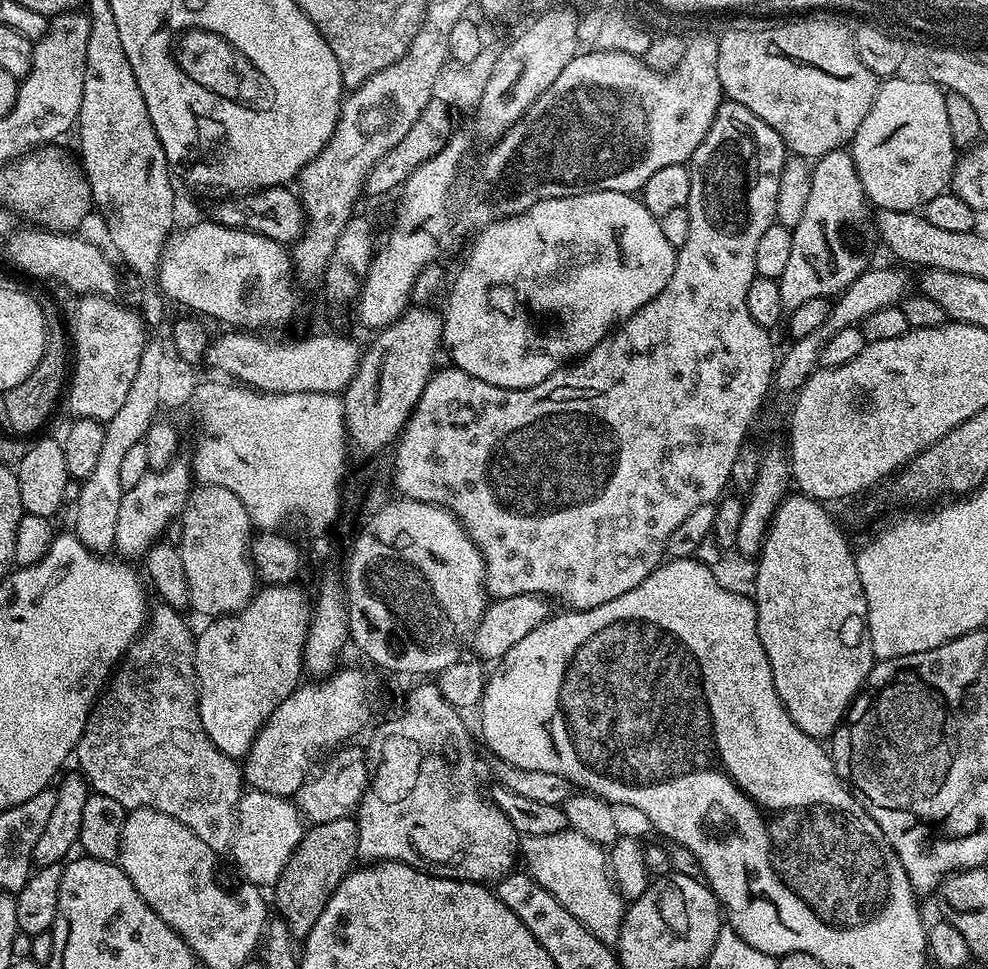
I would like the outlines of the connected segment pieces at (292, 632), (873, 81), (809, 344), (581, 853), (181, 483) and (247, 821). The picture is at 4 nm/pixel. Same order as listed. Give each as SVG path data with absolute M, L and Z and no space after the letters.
M295 583L274 584L259 589L245 608L235 614L219 617L218 622L208 622L204 633L196 641L196 683L200 693L200 717L202 726L222 750L233 758L243 757L250 750L252 738L260 727L274 714L276 705L301 687L302 649L308 637L310 596L299 592Z
M800 14L795 18L740 18L737 20L740 21L730 25L724 33L719 33L718 36L718 82L721 93L727 99L738 102L738 106L746 106L746 110L750 110L750 114L762 118L762 122L766 122L766 126L770 126L770 130L774 130L780 135L785 149L791 155L803 156L805 160L815 162L821 156L841 151L845 146L851 145L858 126L862 126L862 118L866 118L866 114L870 114L870 106L874 102L878 87L878 77L858 58L858 50L852 41L853 29L847 28L840 21L843 19L832 14Z
M869 267L868 271L860 275L850 287L835 297L830 319L822 322L822 326L818 326L818 330L814 330L814 334L806 334L806 338L791 341L792 349L785 356L783 353L779 357L774 373L775 383L777 385L785 384L786 387L792 388L791 390L798 390L808 381L808 377L816 371L820 359L820 347L829 338L838 334L838 330L857 327L860 321L865 320L874 310L882 310L891 304L899 305L905 292L904 280L894 269Z
M574 831L559 832L553 836L521 836L519 855L528 865L526 871L533 876L582 926L594 934L603 944L615 945L620 937L620 924L624 921L625 901L620 899L612 877L608 870L606 852L601 845L590 842L590 838L582 838L582 834Z
M173 462L169 468L161 472L148 472L146 478L142 478L142 482L123 489L114 547L117 557L143 557L152 549L152 545L163 537L167 524L184 511L188 494L194 487L194 477L189 465L180 463Z
M245 791L236 807L236 832L232 835L230 857L247 883L261 890L271 889L305 831L305 821L289 797Z

